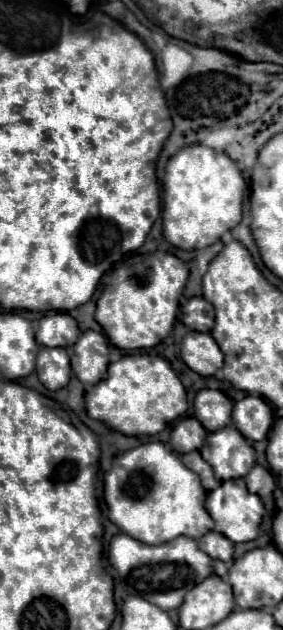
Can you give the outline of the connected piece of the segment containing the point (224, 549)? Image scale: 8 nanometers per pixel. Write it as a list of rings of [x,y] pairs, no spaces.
[[[209,532],[197,542],[201,542],[201,550],[205,550],[205,554],[209,554],[215,560],[229,562],[233,558],[233,542],[229,542],[229,538],[225,538],[223,534]]]

